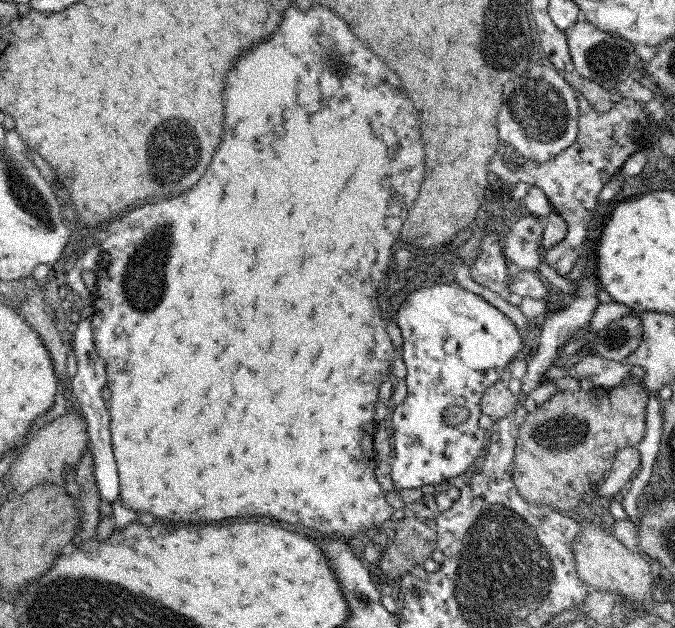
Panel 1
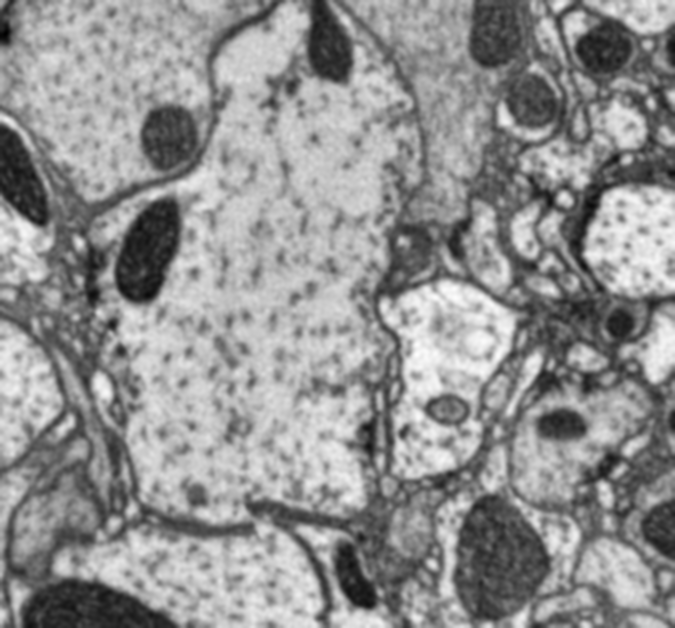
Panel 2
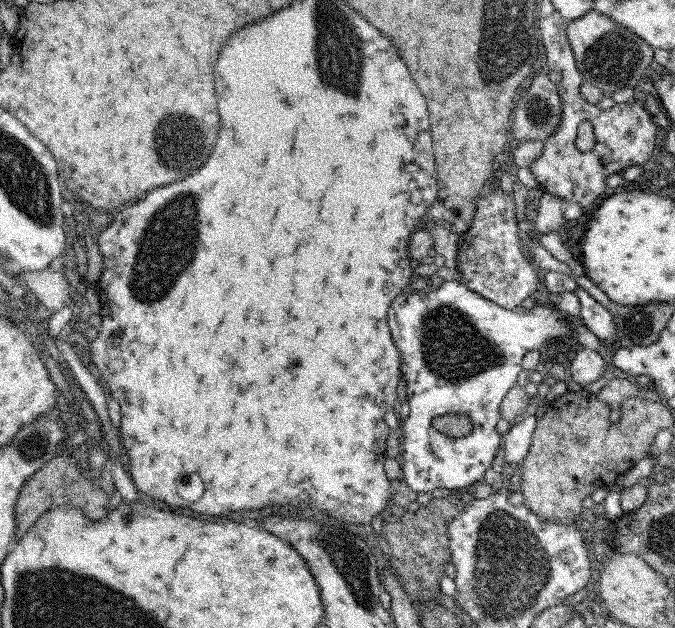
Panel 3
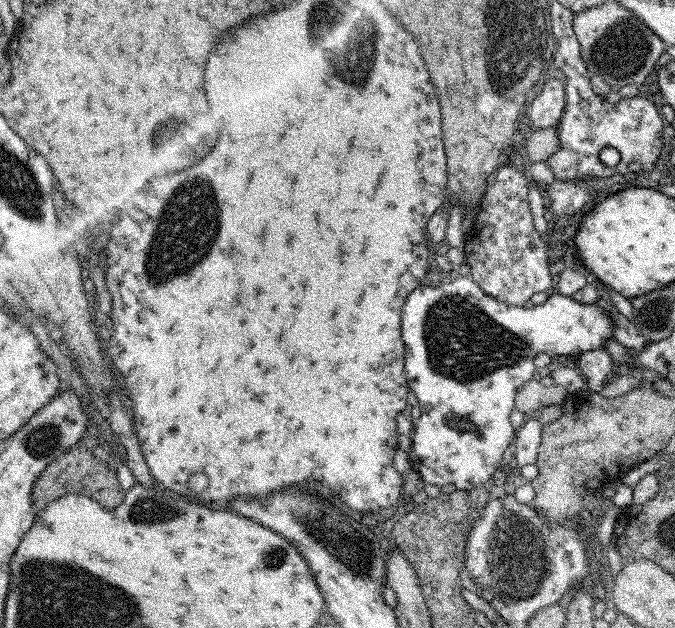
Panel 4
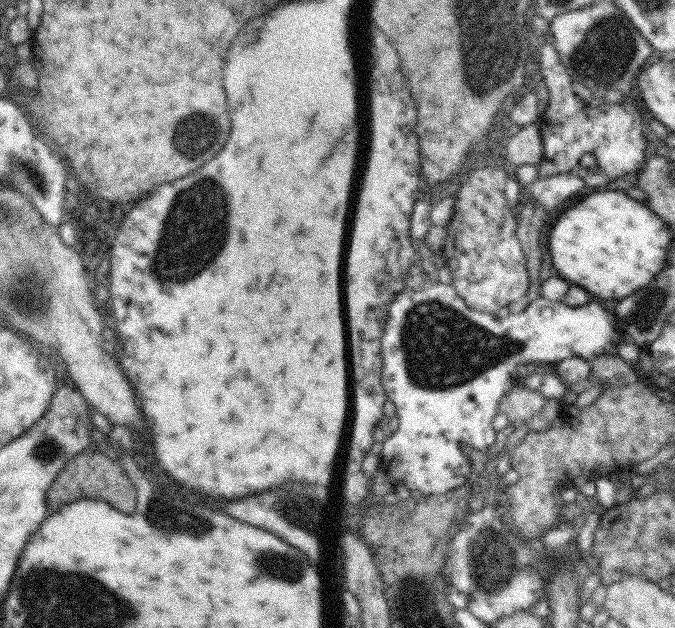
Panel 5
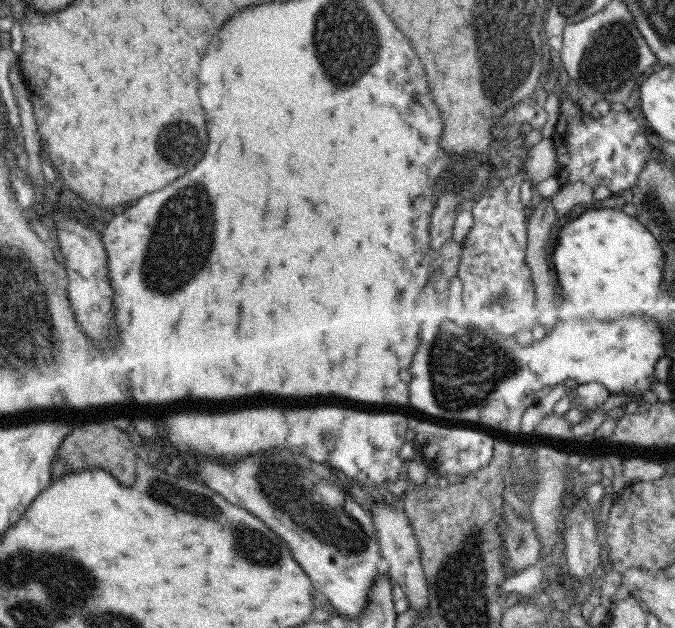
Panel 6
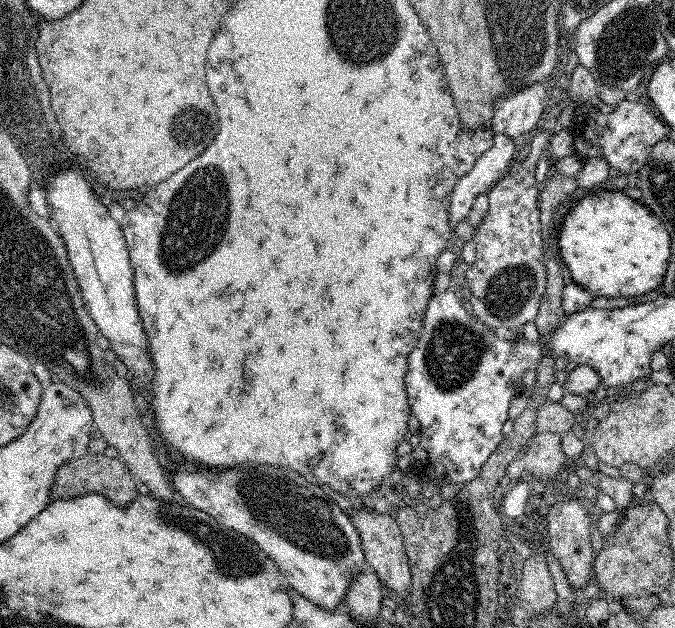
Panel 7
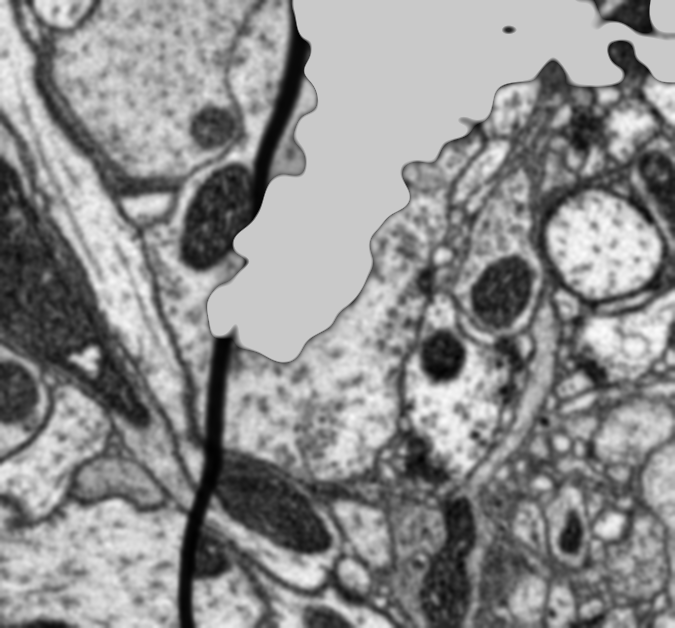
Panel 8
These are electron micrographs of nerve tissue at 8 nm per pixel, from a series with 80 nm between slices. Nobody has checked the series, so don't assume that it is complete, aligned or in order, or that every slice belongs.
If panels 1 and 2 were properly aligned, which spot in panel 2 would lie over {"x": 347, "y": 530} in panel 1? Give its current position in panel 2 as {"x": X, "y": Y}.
{"x": 340, "y": 520}

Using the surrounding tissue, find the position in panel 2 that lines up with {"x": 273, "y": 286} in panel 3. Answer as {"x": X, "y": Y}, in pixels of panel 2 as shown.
{"x": 266, "y": 276}

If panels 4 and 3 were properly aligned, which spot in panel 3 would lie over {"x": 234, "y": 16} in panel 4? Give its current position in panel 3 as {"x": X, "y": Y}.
{"x": 241, "y": 10}

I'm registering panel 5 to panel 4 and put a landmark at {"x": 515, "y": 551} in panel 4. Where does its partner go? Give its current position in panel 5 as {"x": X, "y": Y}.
{"x": 491, "y": 555}

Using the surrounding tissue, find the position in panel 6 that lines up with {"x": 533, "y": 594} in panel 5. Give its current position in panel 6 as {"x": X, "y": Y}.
{"x": 555, "y": 576}

